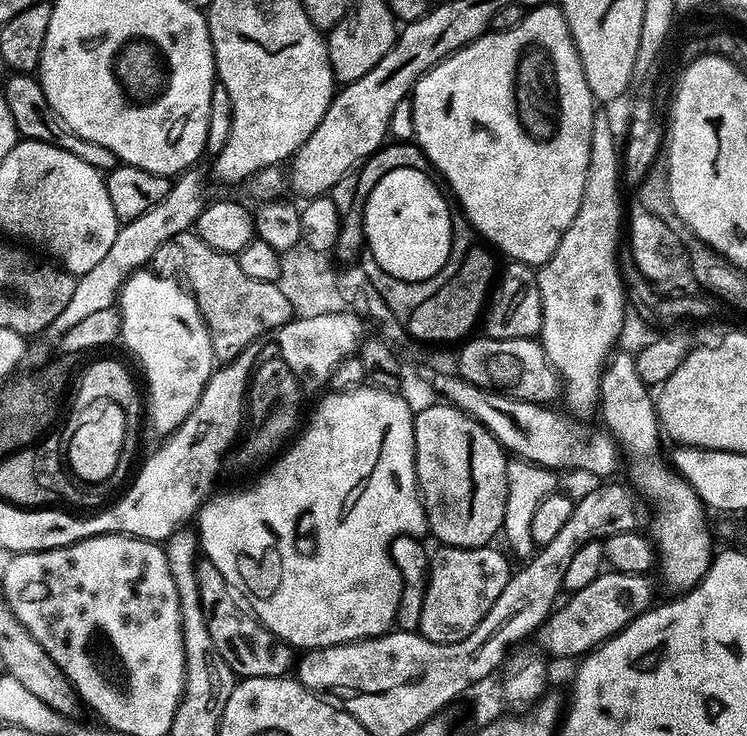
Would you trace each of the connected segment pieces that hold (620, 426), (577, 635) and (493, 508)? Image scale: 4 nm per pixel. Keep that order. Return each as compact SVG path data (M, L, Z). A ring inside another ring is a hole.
M621 350L613 351L604 365L600 379L599 419L604 419L603 427L613 440L620 445L623 455L632 463L632 480L635 491L645 501L652 503L650 516L650 539L658 553L658 572L676 590L696 587L712 565L713 533L707 532L708 520L704 503L690 485L676 473L676 469L664 464L656 457L660 448L662 429L660 417L656 414L654 392L638 372L636 357ZM648 499L648 500L647 500Z
M601 571L600 576L594 578L594 582L590 582L590 586L571 593L567 597L568 601L565 599L540 625L538 637L540 636L541 646L539 647L549 657L576 656L575 658L583 657L592 649L600 647L605 640L618 635L626 625L634 622L634 618L638 618L653 607L652 584L648 579L647 575Z
M435 402L429 408L424 408L414 416L414 446L416 447L416 483L420 499L424 506L424 515L428 517L428 526L431 535L436 535L441 545L450 548L483 548L493 543L492 535L499 533L504 526L504 511L506 510L506 494L508 493L508 462L500 443L487 432L472 416L467 416L461 408L455 408L447 402Z

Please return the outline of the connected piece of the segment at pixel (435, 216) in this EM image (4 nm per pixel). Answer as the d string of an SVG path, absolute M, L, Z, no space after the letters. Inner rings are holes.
M392 168L373 186L362 213L363 236L367 251L386 274L399 280L428 280L442 270L452 249L452 212L444 212L444 196L437 184L420 168Z

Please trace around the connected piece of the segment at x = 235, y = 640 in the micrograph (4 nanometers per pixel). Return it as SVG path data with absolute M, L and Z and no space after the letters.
M204 558L197 563L198 590L202 610L206 618L206 626L210 630L210 638L214 638L214 646L218 646L218 654L230 666L230 670L240 678L245 676L288 676L294 664L293 649L273 636L265 624L261 624L252 612L250 602L237 592L226 578L222 578L222 570Z

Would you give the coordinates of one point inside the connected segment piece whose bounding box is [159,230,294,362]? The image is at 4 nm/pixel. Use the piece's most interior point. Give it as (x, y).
(238, 310)

